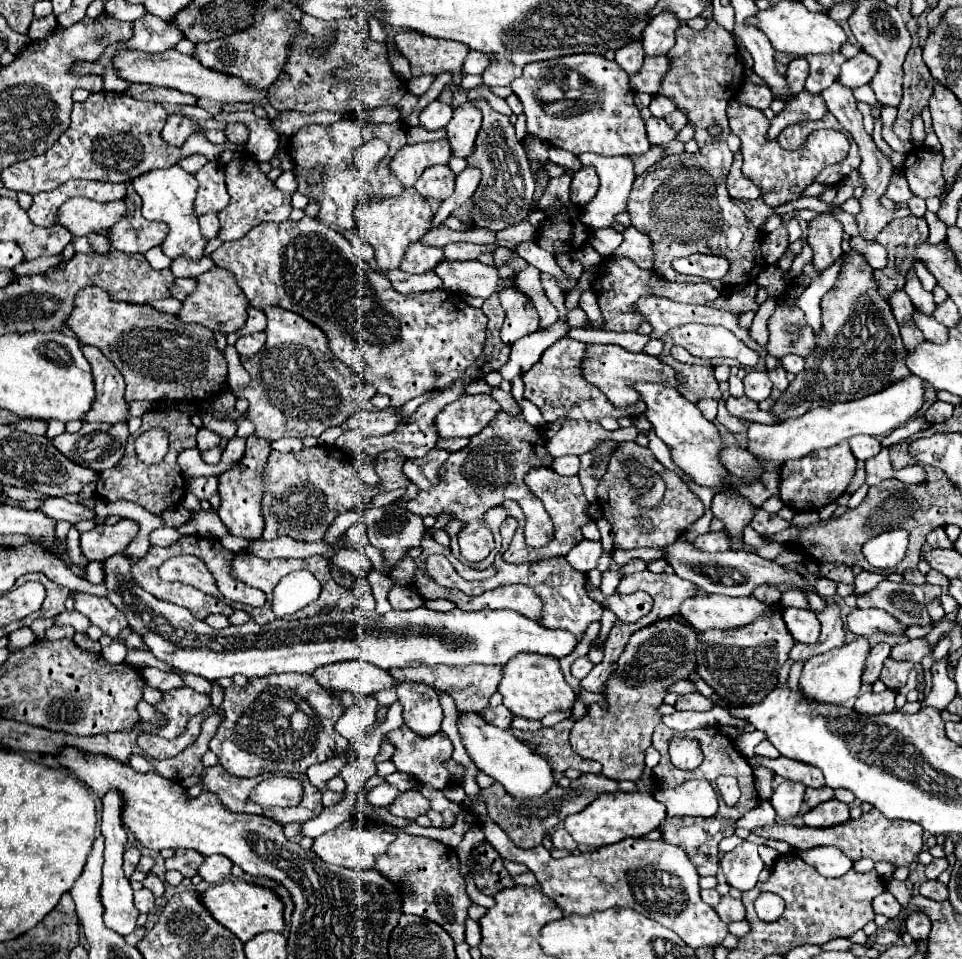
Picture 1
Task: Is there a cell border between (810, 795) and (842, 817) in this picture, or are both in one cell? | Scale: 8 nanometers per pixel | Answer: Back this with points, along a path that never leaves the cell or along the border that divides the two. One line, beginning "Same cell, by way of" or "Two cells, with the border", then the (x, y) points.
Two cells, with the border (810, 809), (817, 807), (818, 805), (820, 805), (820, 803), (825, 803), (826, 801), (835, 798)

